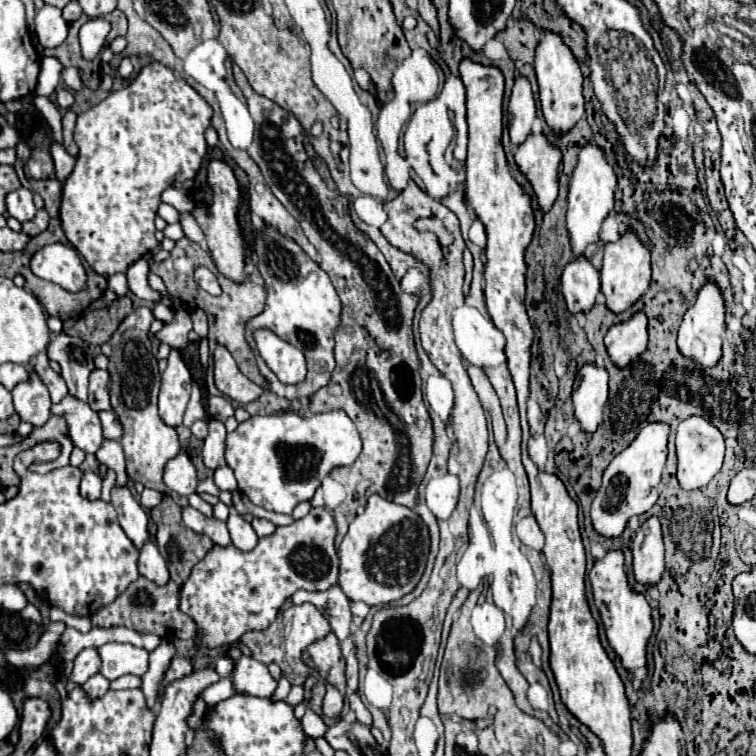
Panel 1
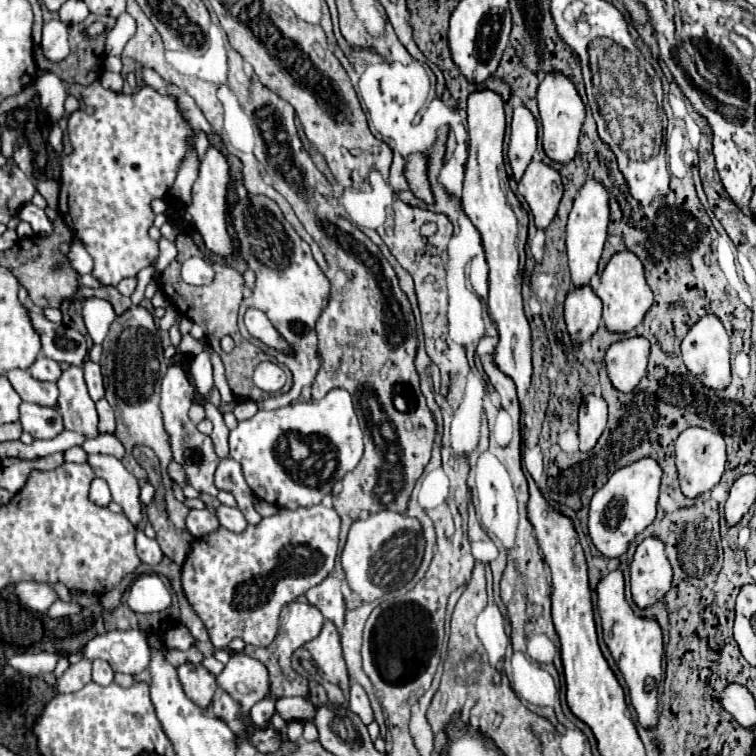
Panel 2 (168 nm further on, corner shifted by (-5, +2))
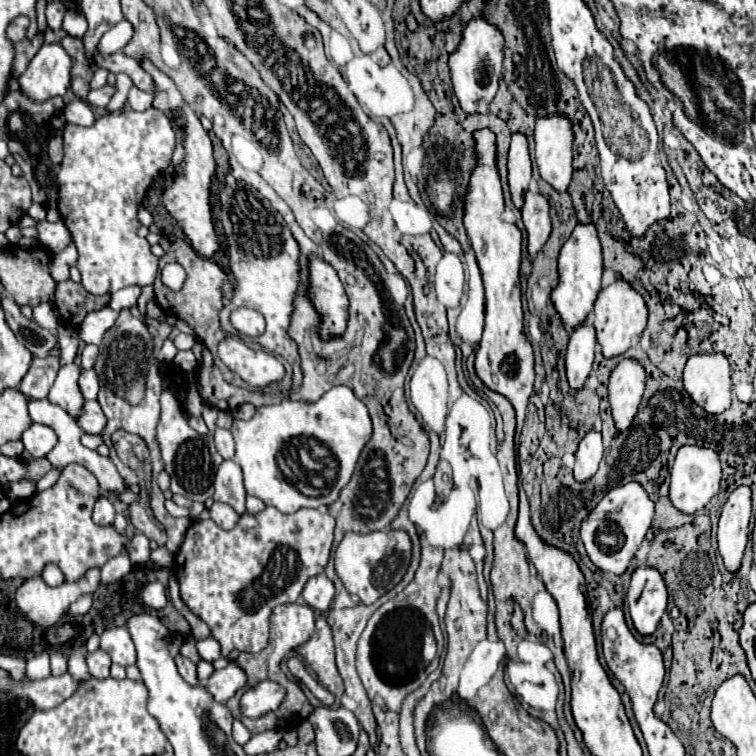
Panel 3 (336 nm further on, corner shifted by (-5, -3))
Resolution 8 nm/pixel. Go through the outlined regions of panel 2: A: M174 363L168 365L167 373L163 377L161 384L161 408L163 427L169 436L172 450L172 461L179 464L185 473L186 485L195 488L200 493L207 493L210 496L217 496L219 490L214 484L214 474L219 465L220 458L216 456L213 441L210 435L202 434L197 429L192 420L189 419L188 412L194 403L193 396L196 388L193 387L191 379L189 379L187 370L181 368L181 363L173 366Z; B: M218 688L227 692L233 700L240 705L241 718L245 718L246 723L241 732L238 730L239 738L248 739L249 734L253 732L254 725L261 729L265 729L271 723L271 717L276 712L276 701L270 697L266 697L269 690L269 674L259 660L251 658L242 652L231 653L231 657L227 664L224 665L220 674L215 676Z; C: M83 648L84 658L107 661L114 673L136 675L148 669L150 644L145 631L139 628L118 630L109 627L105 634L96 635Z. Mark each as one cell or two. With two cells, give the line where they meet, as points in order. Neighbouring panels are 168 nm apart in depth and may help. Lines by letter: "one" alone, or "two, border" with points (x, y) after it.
A: one
B: two, border (265, 697), (260, 699), (249, 710), (249, 720), (253, 725)
C: one

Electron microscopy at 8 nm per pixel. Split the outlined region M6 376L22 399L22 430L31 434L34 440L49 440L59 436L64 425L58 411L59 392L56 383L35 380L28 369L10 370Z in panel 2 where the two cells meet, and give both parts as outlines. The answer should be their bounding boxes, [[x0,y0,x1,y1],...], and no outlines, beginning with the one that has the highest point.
[[6,369,59,408],[20,401,64,440]]

